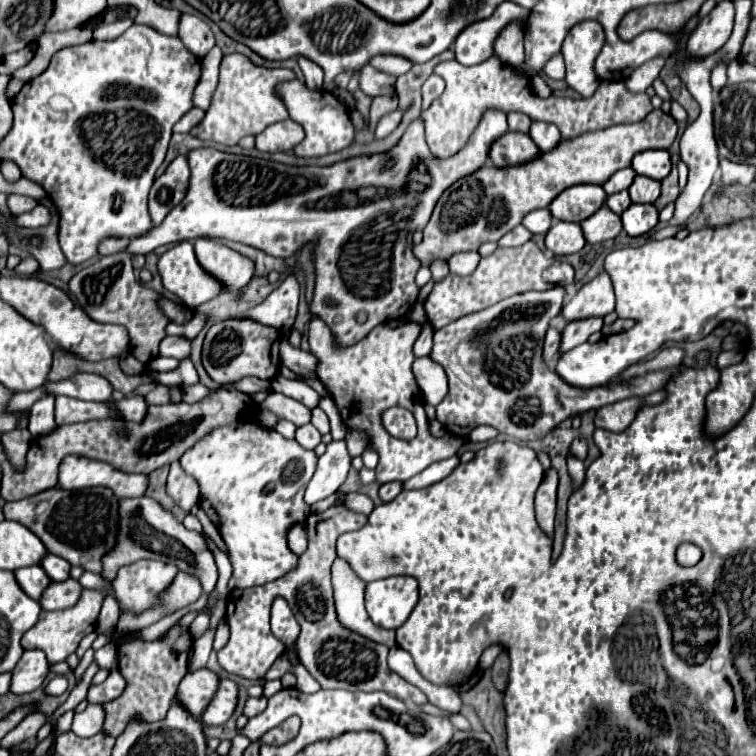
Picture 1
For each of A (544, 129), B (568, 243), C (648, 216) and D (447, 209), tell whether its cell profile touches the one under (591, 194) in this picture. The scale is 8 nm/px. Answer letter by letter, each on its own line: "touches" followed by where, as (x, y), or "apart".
A: apart
B: touches (566, 221)
C: apart
D: touches (572, 185)

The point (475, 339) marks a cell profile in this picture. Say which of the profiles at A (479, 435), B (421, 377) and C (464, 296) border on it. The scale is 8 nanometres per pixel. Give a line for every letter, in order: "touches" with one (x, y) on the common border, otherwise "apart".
A: touches (480, 425)
B: touches (444, 374)
C: touches (500, 301)

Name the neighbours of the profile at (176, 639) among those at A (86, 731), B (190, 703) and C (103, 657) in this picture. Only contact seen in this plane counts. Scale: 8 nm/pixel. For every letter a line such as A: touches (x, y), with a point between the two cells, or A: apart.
A: touches (103, 718)
B: touches (178, 685)
C: touches (117, 656)

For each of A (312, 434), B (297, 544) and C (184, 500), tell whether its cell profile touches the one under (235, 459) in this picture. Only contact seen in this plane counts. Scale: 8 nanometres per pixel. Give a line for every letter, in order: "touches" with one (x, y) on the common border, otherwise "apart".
A: touches (302, 445)
B: touches (287, 540)
C: touches (193, 477)

